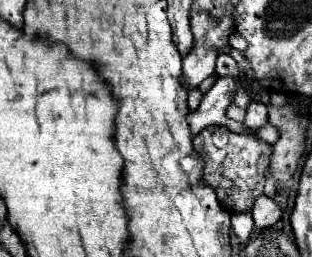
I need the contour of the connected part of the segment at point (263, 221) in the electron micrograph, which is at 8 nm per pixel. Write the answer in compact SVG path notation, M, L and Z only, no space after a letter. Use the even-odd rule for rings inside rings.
M265 195L257 197L251 213L253 213L253 221L255 221L257 229L267 229L267 227L275 225L283 215L281 209L277 207L277 203Z

